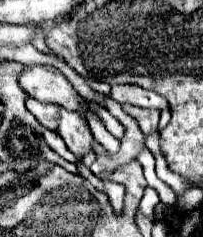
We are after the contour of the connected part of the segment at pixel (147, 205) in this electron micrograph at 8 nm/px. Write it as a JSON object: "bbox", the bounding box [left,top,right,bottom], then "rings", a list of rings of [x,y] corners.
{"bbox":[139,187,160,221],"rings":[[[147,187],[145,189],[143,198],[140,201],[139,210],[142,214],[150,218],[152,221],[156,221],[154,210],[159,202],[160,200],[157,191],[155,191],[151,187]]]}

